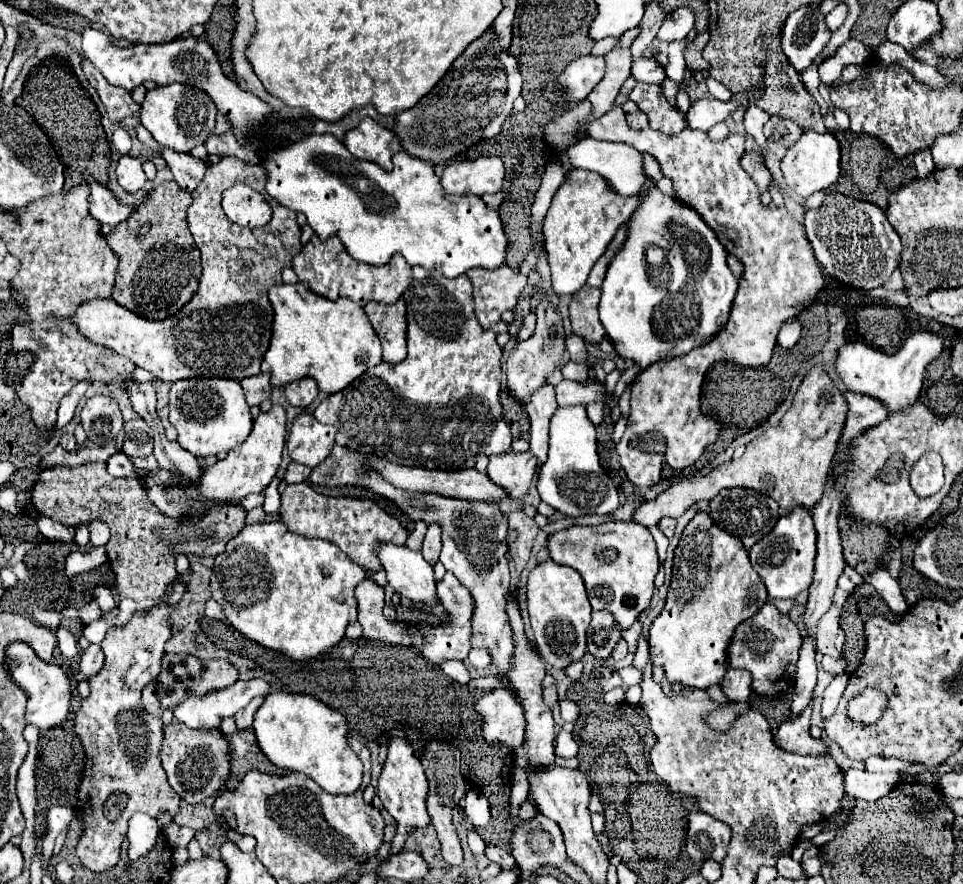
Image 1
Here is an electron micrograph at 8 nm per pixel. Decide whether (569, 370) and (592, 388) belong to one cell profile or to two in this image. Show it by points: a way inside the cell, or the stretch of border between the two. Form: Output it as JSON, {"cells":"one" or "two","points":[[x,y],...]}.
{"cells":"two","points":[[565,379],[570,379],[571,381],[585,382],[587,381],[587,379],[589,379],[591,375]]}

